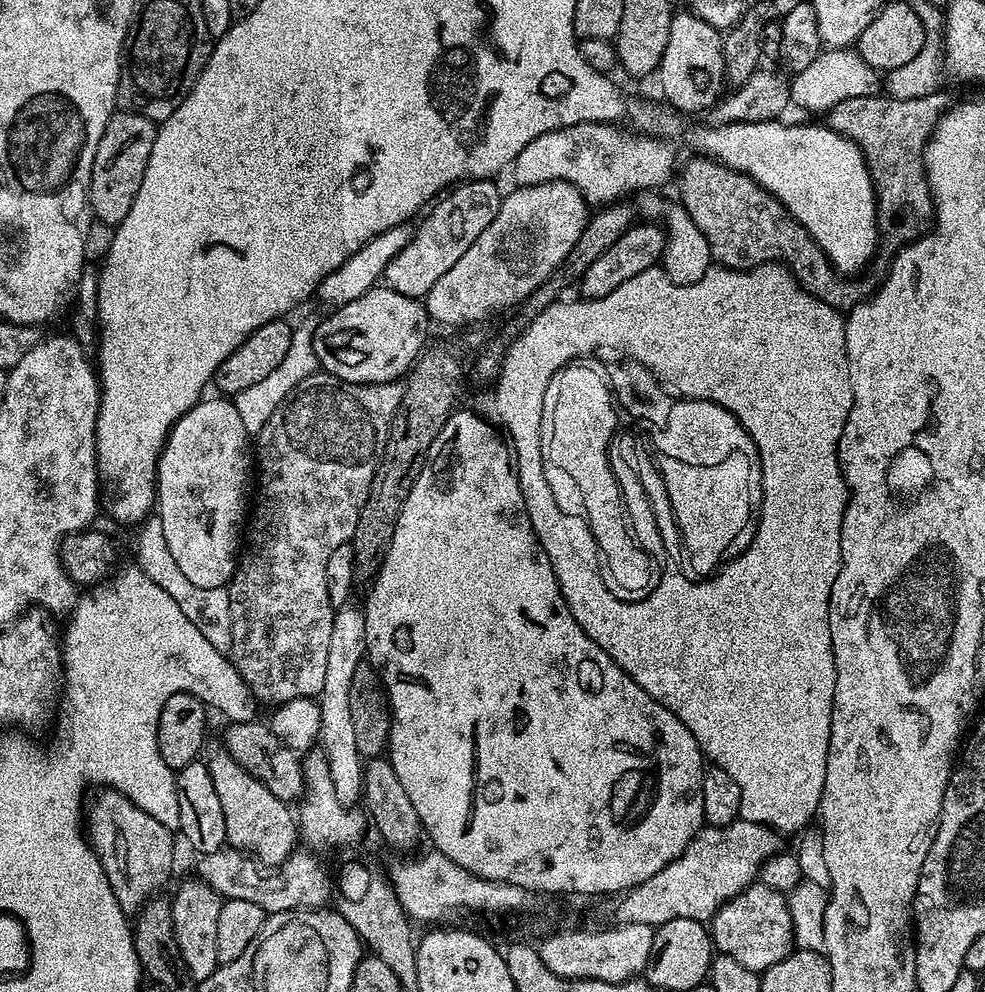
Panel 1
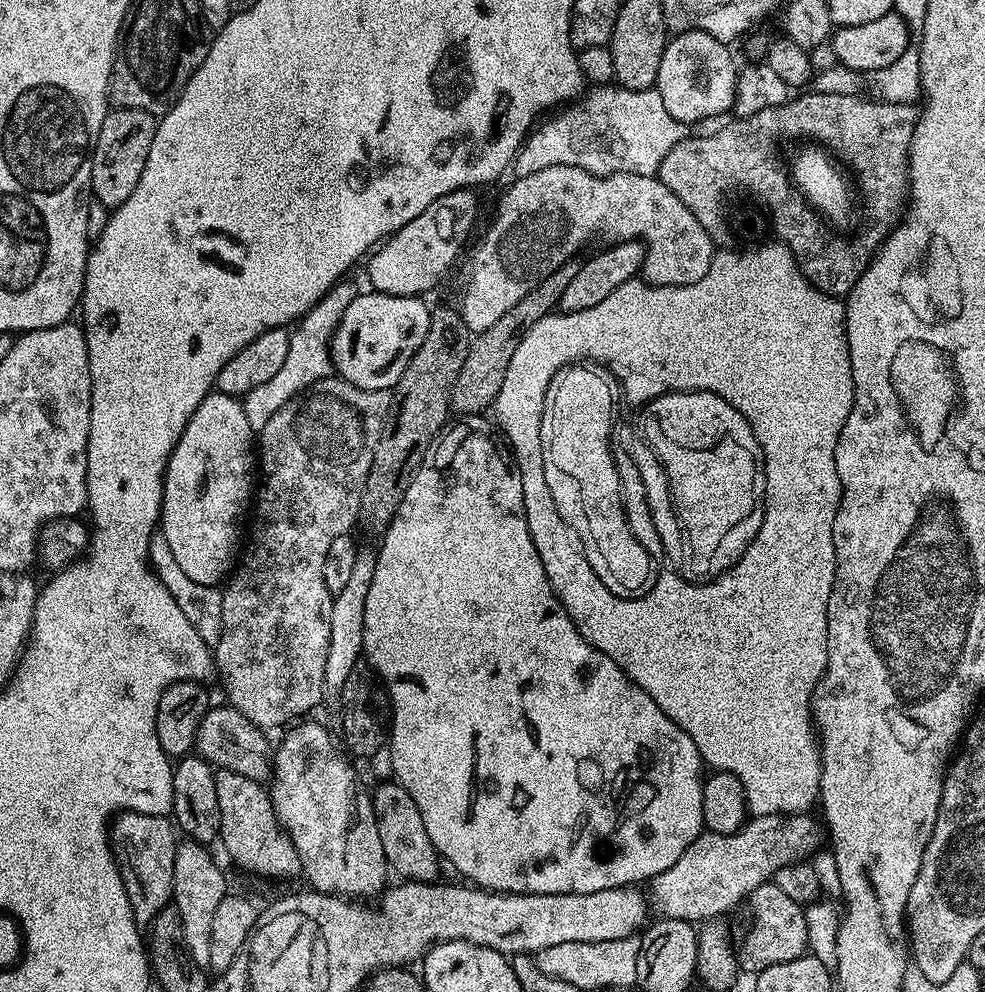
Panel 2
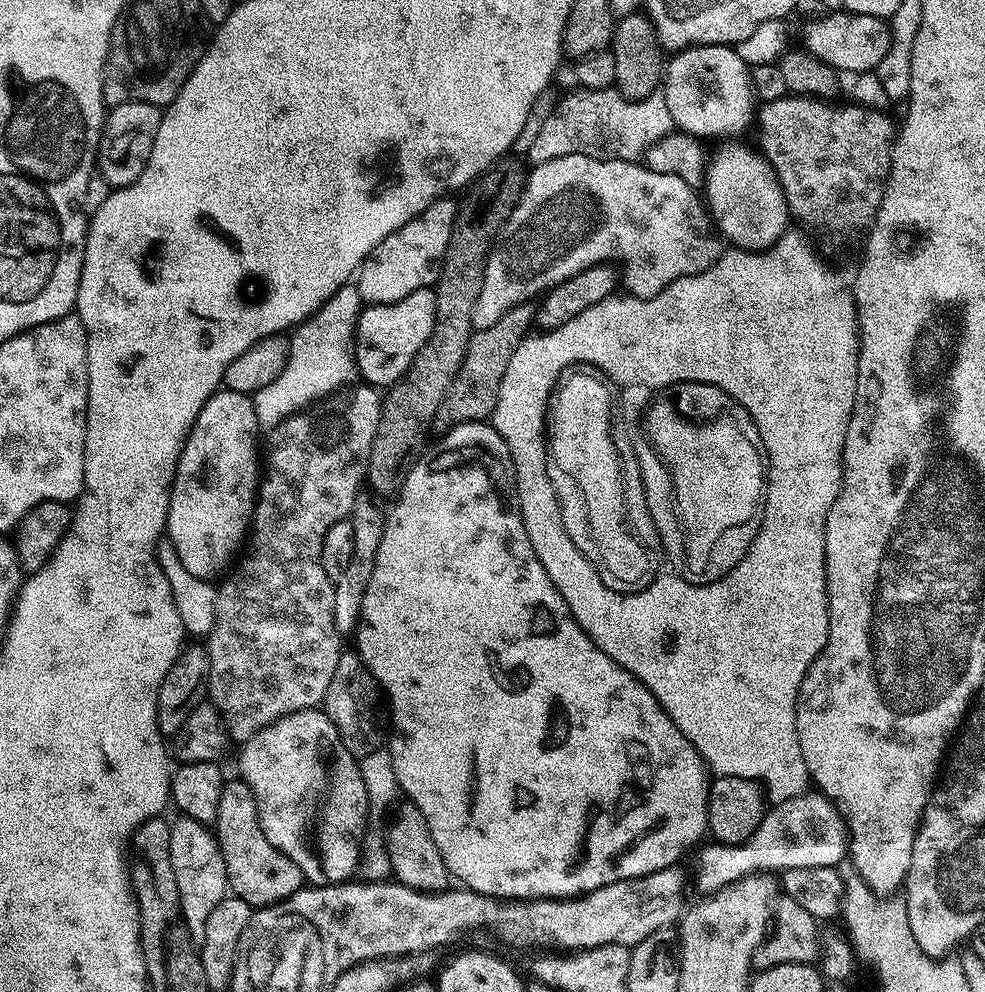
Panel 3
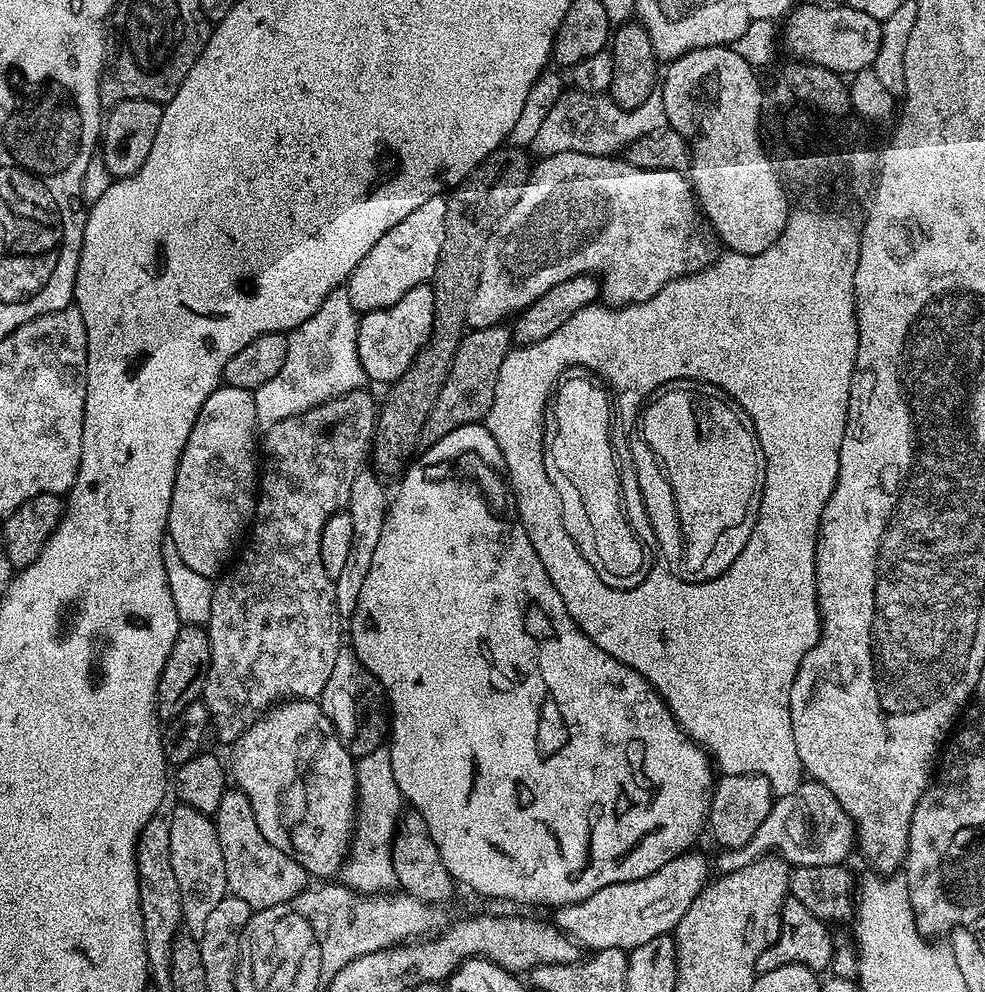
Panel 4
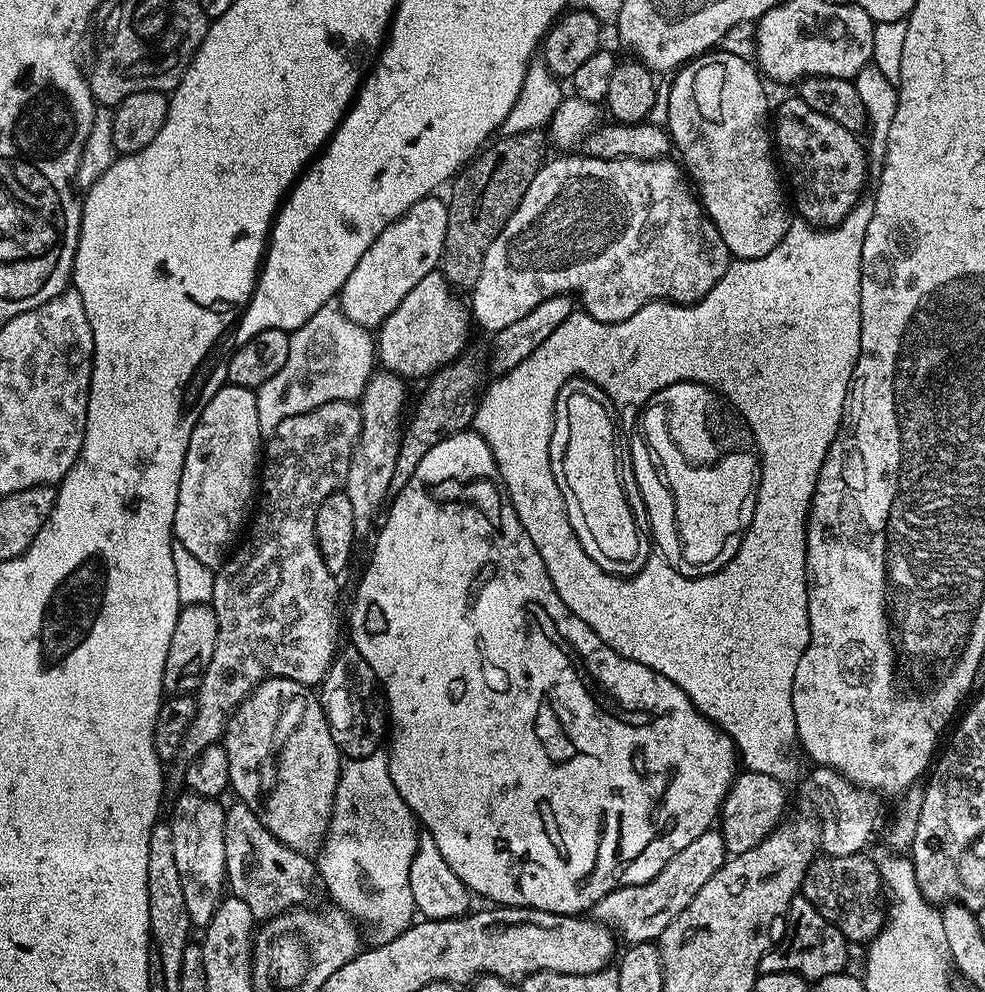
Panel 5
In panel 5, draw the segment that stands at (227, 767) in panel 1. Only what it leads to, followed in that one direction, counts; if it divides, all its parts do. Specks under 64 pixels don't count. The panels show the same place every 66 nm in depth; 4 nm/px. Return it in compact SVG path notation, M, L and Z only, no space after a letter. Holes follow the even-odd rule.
M244 803L228 804L224 813L224 871L231 895L250 906L250 914L263 922L274 910L287 910L309 903L312 887L318 884L318 868L307 855L283 844ZM312 861L312 864L311 862Z

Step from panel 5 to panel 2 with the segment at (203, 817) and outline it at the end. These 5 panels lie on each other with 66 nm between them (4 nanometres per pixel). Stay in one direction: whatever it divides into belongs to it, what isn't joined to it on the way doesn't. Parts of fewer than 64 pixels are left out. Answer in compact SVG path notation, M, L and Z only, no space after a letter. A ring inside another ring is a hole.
M185 839L176 849L174 862L174 882L172 883L172 900L182 918L182 938L184 950L198 967L208 968L210 962L210 930L214 919L214 910L218 910L218 902L229 891L224 881L224 872L216 865L214 857L208 853L205 845L195 840Z

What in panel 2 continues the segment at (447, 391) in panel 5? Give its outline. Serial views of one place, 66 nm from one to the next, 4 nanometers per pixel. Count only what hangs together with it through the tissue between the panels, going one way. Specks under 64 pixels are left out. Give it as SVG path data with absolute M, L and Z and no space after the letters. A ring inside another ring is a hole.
M573 258L568 260L554 274L542 278L526 298L521 298L516 305L510 306L494 326L475 333L470 346L470 354L466 358L466 366L462 366L462 374L458 374L458 382L454 382L452 391L451 411L456 412L484 412L493 407L498 398L498 390L502 390L502 378L506 378L506 366L510 366L510 358L514 358L514 350L518 350L518 342L526 338L526 330L534 326L542 318L553 315L560 307L562 290L578 274L581 261Z

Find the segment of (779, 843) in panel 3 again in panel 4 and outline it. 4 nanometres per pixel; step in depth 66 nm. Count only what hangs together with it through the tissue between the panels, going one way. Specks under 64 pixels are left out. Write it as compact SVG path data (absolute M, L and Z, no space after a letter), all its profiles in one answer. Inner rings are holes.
M815 782L801 783L798 796L812 803L808 808L808 816L816 823L816 832L796 832L795 826L792 825L796 820L795 814L791 812L793 801L788 798L777 799L772 805L770 814L766 814L765 820L762 821L762 826L758 826L758 834L754 834L754 838L750 838L746 846L729 848L719 853L721 855L719 871L733 872L769 854L775 854L789 865L801 868L843 865L844 859L854 852L856 838L856 830L848 816L848 811L836 801L834 794L830 794L830 790L826 790L826 786Z

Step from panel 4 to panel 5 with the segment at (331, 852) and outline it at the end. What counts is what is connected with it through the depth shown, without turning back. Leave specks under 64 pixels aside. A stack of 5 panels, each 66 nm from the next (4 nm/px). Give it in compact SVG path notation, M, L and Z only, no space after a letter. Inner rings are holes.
M305 684L288 685L292 690L292 700L280 700L280 716L276 716L276 724L272 724L272 744L268 744L268 756L256 764L256 796L248 800L240 788L233 795L283 844L308 856L319 851L331 825L342 771L342 753L333 742L319 697Z

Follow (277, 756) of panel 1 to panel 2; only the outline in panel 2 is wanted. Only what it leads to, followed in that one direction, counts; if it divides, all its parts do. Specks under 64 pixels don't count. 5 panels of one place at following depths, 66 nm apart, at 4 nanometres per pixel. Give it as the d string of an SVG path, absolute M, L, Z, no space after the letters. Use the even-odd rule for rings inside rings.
M230 706L224 708L209 707L208 713L198 726L194 745L195 751L202 759L208 761L213 769L242 774L251 780L267 781L272 776L274 748L266 737L265 729L254 726L238 710Z

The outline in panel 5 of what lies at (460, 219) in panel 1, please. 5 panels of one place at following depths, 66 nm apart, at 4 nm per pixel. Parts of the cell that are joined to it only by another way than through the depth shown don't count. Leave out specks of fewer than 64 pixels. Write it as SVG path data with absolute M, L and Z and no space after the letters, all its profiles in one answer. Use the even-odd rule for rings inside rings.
M433 194L414 202L414 206L410 206L406 214L390 222L386 230L382 230L382 234L374 238L370 250L366 250L366 254L358 258L358 266L350 270L350 278L346 278L338 297L340 309L344 311L346 318L350 318L350 322L369 330L379 329L384 323L385 316L398 310L402 298L406 298L406 294L410 294L410 290L414 290L414 286L418 286L418 282L422 282L426 274L435 272L441 267L448 225L448 206L443 199L439 200L438 197L439 195Z

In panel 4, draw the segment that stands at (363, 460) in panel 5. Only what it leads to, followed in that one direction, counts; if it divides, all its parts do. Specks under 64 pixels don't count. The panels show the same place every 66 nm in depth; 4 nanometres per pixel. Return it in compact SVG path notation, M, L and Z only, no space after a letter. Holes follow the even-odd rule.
M361 470L354 478L354 486L350 490L346 510L350 514L350 522L354 522L354 542L350 542L350 558L346 558L346 567L342 569L342 574L334 578L336 610L344 618L351 617L356 608L358 594L362 594L362 586L366 583L366 573L370 570L371 560L374 559L374 549L378 546L378 538L382 538L384 519L388 517L390 496L389 493L384 493L385 481L379 475L369 472Z

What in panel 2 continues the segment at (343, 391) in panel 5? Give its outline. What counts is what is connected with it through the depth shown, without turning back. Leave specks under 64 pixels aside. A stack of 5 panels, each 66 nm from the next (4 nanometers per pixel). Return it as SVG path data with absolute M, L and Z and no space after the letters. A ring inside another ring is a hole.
M348 283L335 284L305 316L295 321L290 332L290 350L286 353L278 374L274 374L270 382L257 386L256 389L250 390L250 394L242 397L246 418L250 422L253 433L259 434L266 426L266 422L270 422L270 418L274 418L274 414L278 414L278 410L286 406L286 402L307 392L310 385L326 379L333 371L330 351L332 335L342 314L346 314L346 306L350 306L350 302L354 302L354 298L358 295L358 288Z

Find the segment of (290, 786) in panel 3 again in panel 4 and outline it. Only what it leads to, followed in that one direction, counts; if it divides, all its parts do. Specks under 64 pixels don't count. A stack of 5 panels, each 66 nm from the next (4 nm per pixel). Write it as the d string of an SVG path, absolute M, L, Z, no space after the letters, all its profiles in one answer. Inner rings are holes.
M293 700L277 703L261 715L255 724L249 724L235 742L234 747L240 751L230 754L230 776L235 787L248 795L250 806L256 804L254 818L258 822L258 830L262 830L262 838L274 846L284 840L284 820L280 820L280 796L284 796L284 788L292 784L292 776L296 776L296 768L292 768L292 760L300 764L300 748L304 748L304 736L312 736L316 732L316 724L320 724L320 716L324 711L316 700Z

